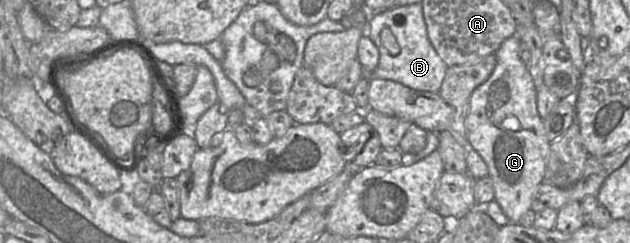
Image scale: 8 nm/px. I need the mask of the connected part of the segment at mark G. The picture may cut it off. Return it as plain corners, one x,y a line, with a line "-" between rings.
511,36
497,49
495,68
490,77
472,92
466,119
468,149
474,149
486,163
488,176
493,183
495,201
511,223
521,223
532,215
533,197
544,181
550,150
550,141
537,109
537,90
528,66
519,56
520,44
517,36

